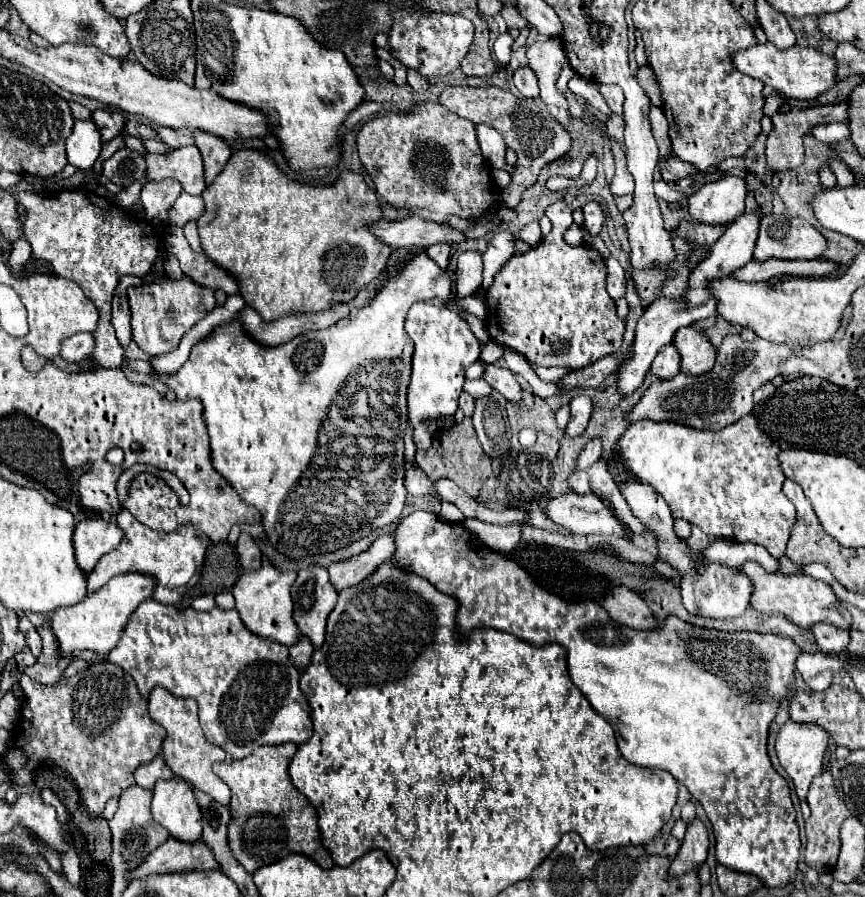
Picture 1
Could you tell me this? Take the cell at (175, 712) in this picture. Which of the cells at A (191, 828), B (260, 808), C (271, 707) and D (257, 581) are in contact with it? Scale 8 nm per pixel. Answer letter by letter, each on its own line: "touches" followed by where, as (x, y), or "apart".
A: touches (186, 780)
B: touches (222, 780)
C: touches (197, 715)
D: apart

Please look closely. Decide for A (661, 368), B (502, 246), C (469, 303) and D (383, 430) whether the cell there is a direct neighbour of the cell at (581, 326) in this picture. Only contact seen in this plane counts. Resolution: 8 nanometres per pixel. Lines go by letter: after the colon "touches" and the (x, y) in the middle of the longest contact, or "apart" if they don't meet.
A: apart
B: touches (499, 271)
C: touches (486, 309)
D: touches (487, 331)

